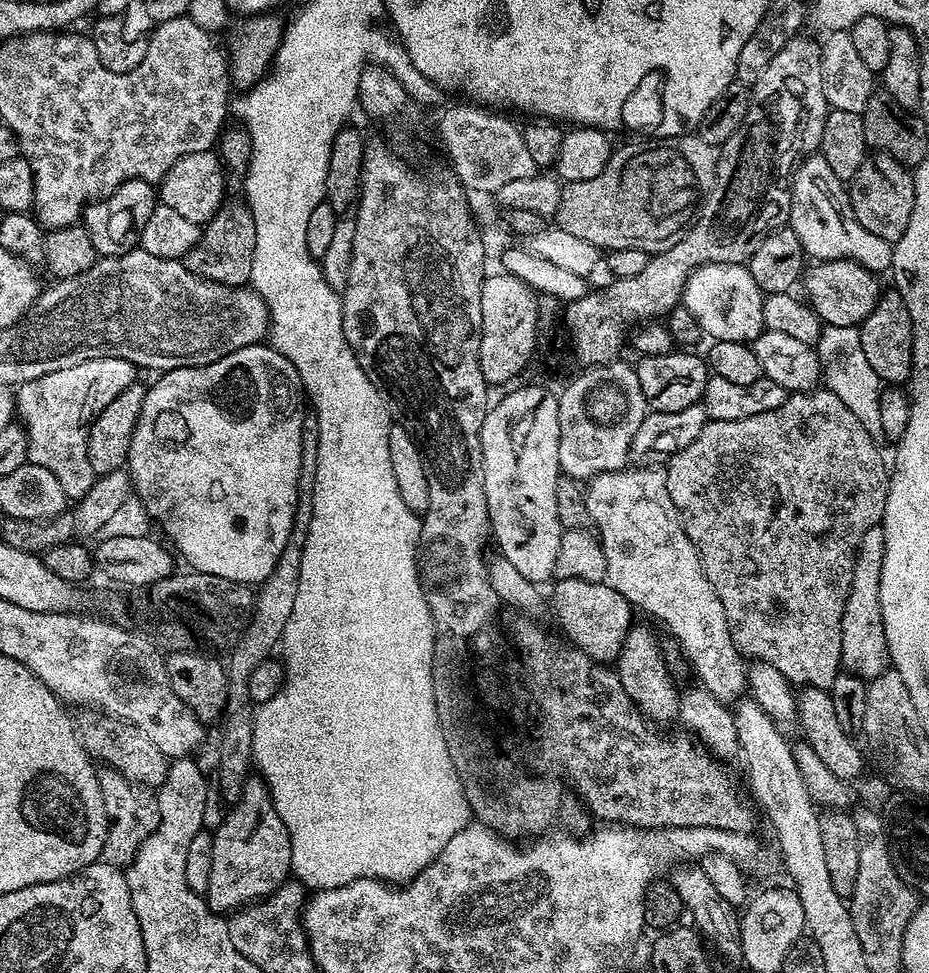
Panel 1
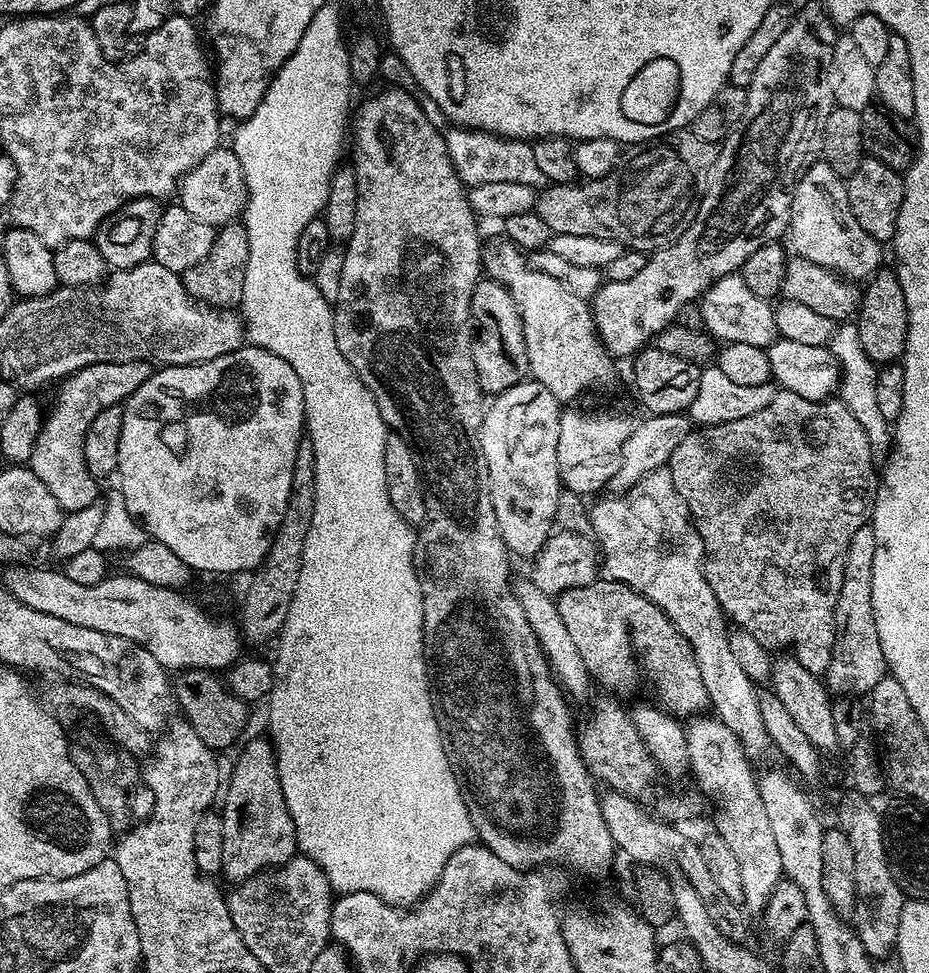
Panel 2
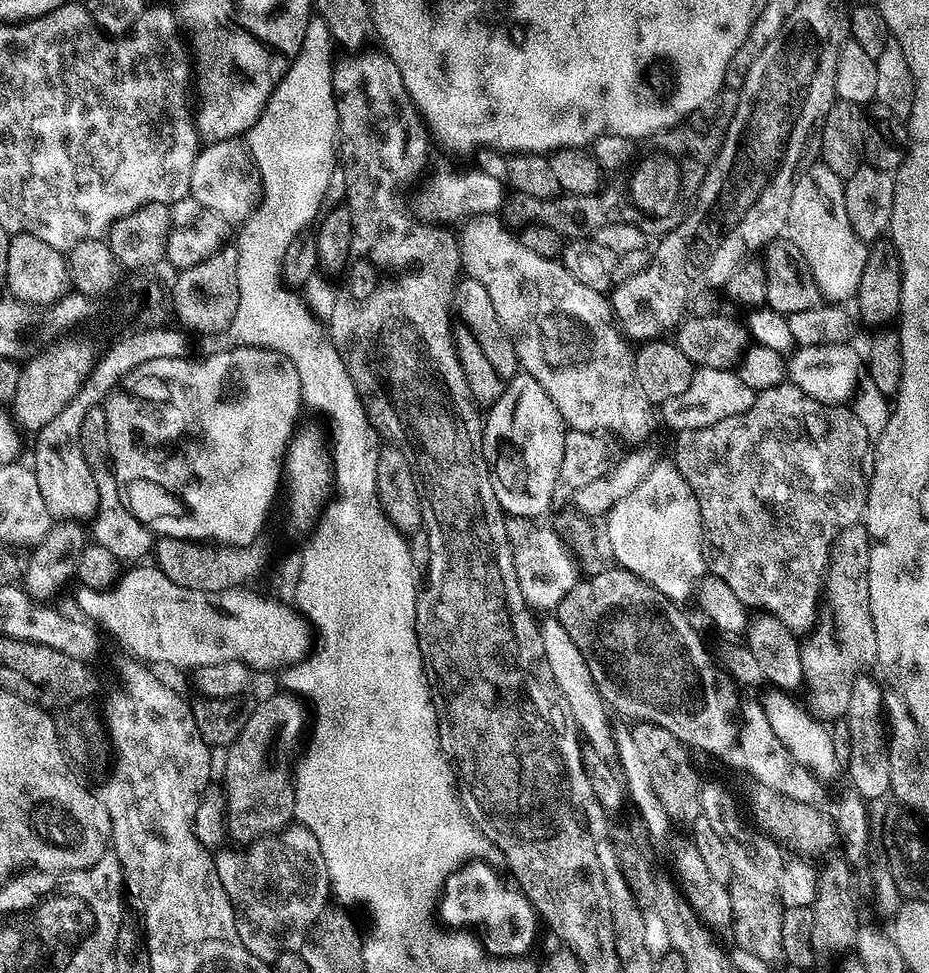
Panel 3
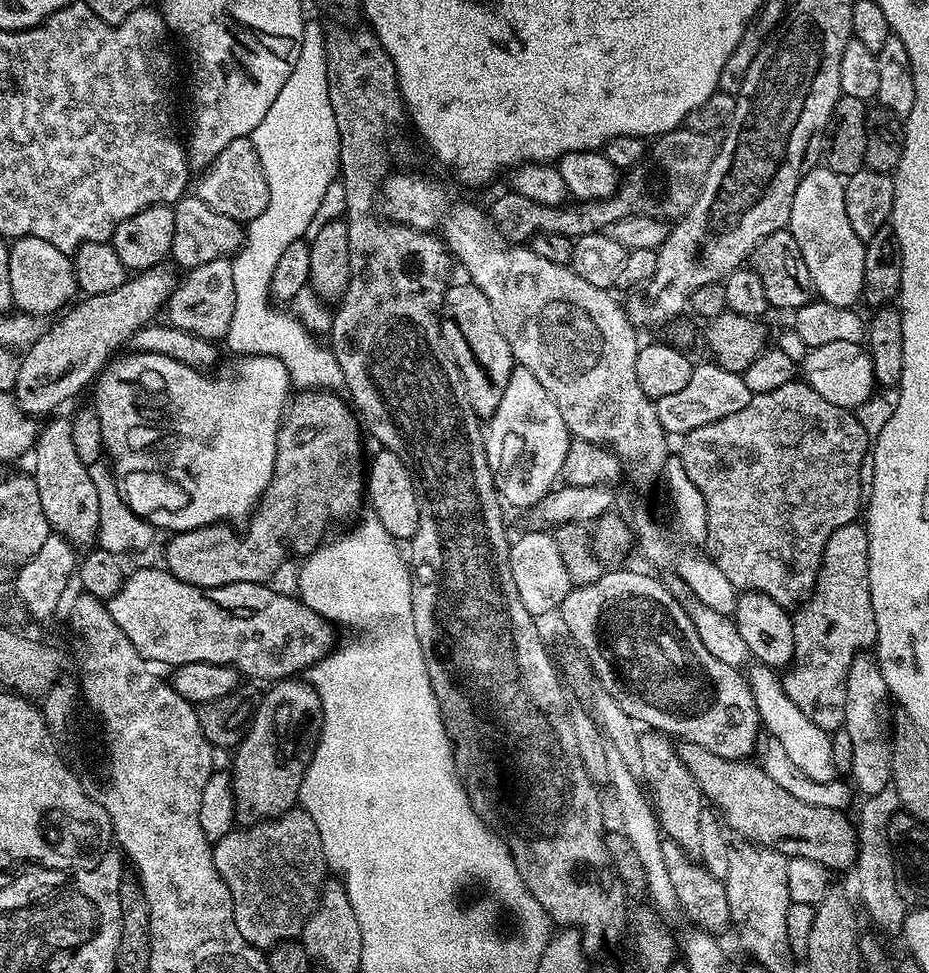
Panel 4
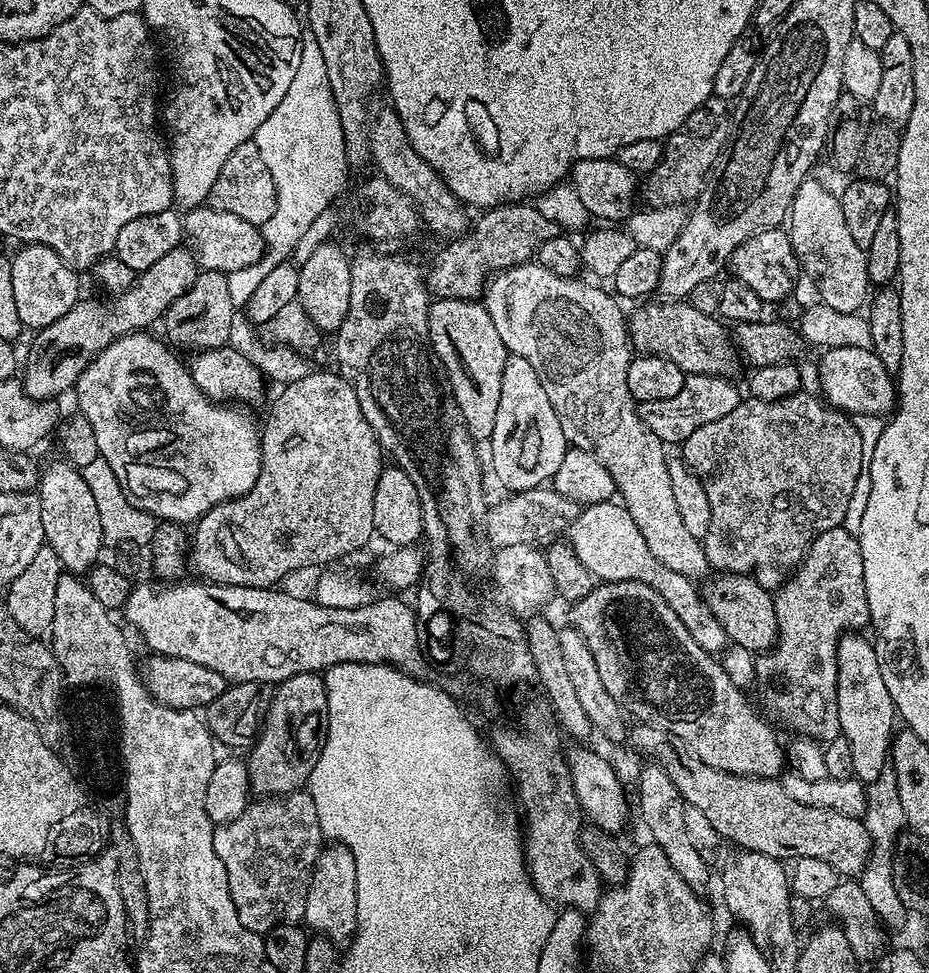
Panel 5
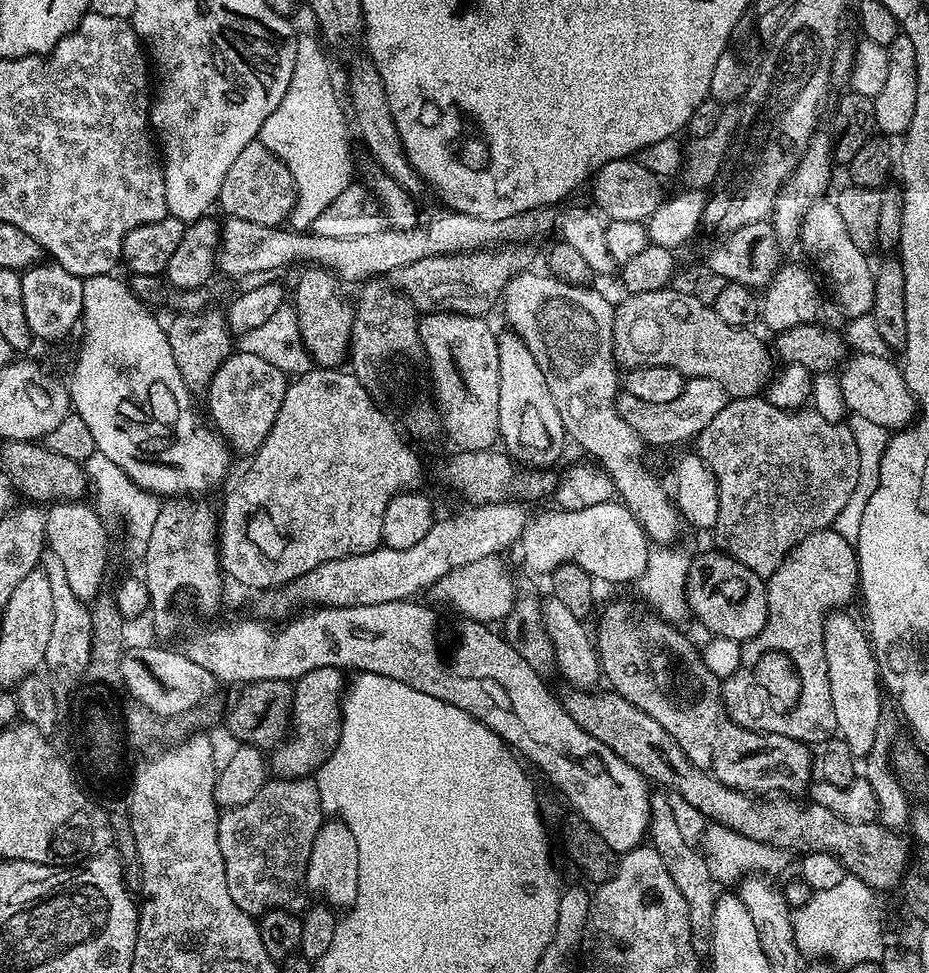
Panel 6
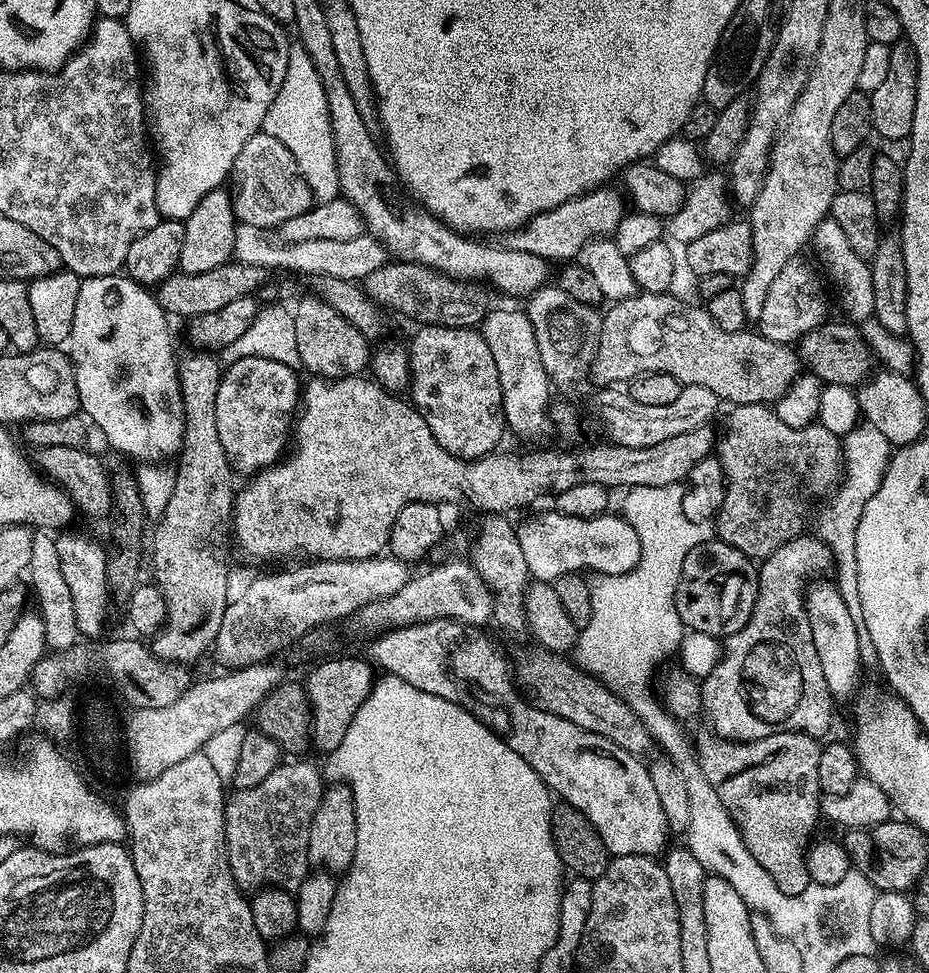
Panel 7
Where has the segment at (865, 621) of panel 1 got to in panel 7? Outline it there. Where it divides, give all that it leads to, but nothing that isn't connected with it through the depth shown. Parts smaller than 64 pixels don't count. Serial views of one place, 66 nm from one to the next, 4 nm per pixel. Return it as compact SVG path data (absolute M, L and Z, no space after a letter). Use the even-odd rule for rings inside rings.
M808 535L795 536L790 542L778 546L774 554L763 557L758 568L760 593L750 622L733 636L727 637L726 651L721 655L716 669L702 680L702 712L705 717L708 715L712 723L709 724L711 731L721 740L757 740L783 732L805 732L807 736L824 738L832 728L834 698L826 686L826 674L822 674L818 650L814 650L814 634L806 607L806 589L810 581L816 578L811 576L833 567L834 557L831 546L819 535Z

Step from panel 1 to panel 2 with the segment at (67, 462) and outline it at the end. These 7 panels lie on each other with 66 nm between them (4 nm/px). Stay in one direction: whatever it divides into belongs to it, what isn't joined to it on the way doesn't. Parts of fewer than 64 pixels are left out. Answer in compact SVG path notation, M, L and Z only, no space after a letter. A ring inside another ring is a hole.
M113 360L111 364L91 364L73 372L57 387L61 388L56 392L56 405L52 412L50 408L40 426L30 467L34 474L38 474L38 478L42 478L42 482L46 482L46 490L58 498L58 506L65 513L82 510L98 500L98 478L90 474L84 453L84 435L90 422L94 422L94 418L98 418L98 414L112 404L127 400L136 389L144 385L149 375L149 361Z

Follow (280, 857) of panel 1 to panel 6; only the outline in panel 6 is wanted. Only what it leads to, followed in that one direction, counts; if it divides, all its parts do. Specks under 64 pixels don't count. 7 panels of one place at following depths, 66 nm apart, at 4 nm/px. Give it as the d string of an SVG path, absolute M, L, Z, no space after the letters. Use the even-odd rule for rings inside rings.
M322 666L322 670L310 670L295 681L290 705L290 734L270 752L270 768L277 777L309 777L328 761L338 746L342 697L346 691L344 676L341 669Z

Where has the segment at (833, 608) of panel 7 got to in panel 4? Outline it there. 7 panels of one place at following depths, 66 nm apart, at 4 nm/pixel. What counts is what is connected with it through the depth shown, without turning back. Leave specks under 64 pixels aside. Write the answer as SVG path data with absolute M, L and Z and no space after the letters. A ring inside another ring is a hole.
M868 654L857 655L856 659L852 661L850 670L848 671L848 677L846 678L846 718L844 719L844 728L850 734L850 742L854 742L854 766L850 773L851 783L854 785L855 791L862 792L865 797L878 794L879 791L883 790L886 787L889 787L892 783L892 726L893 721L890 719L890 712L888 716L888 704L890 705L890 697L888 695L888 687L886 682L882 678L880 673L880 666L876 663L875 659Z

